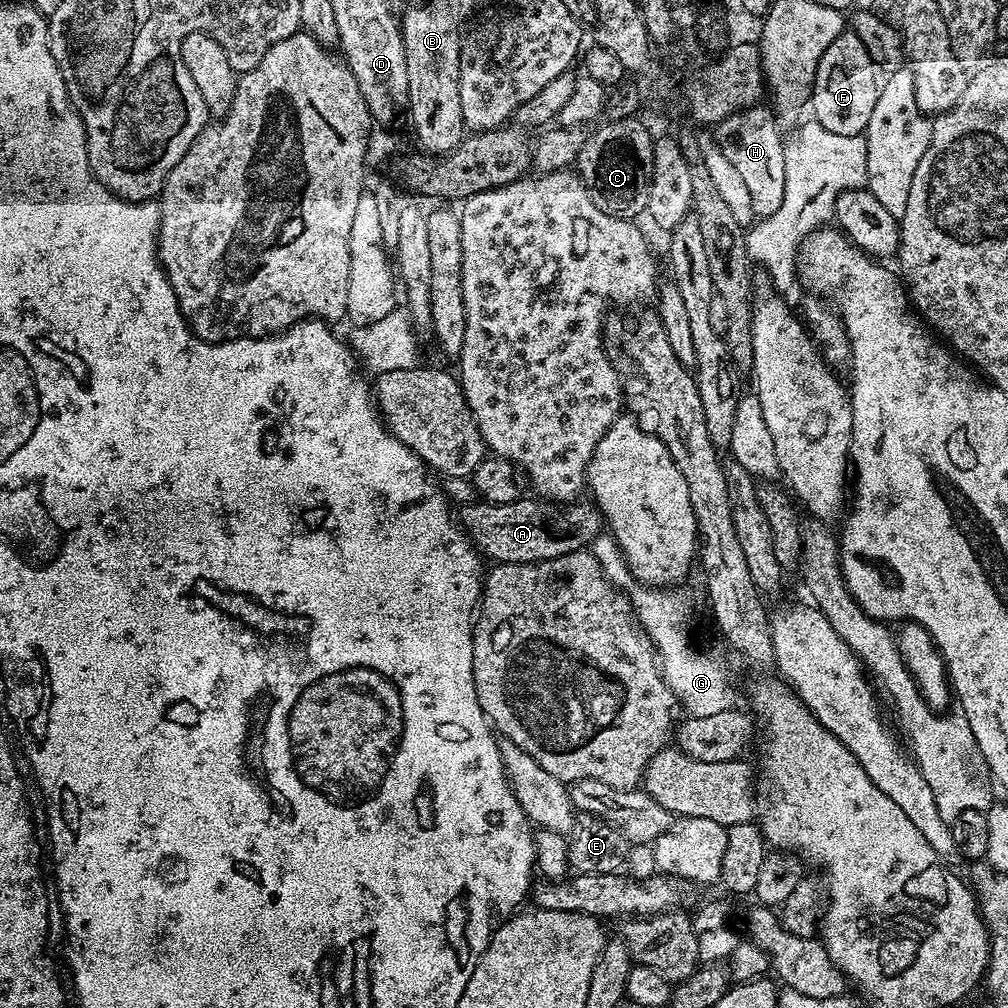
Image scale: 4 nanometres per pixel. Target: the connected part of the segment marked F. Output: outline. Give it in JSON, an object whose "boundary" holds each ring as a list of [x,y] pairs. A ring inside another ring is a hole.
{"boundary":[[[846,30],[826,46],[826,54],[822,54],[818,62],[816,81],[812,84],[811,115],[826,126],[826,130],[834,130],[834,134],[861,135],[867,129],[870,114],[874,114],[878,102],[881,81],[876,80],[876,75],[878,69],[870,54],[866,54],[866,46],[858,42],[851,30]]]}

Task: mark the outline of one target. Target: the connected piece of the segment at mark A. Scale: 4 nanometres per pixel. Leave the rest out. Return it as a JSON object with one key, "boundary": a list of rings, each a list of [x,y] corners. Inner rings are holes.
{"boundary":[[[525,498],[501,504],[477,502],[463,505],[458,512],[458,523],[477,549],[487,559],[489,556],[489,561],[521,564],[587,549],[592,540],[601,535],[602,513],[595,503],[584,498],[565,504],[543,498]]]}

